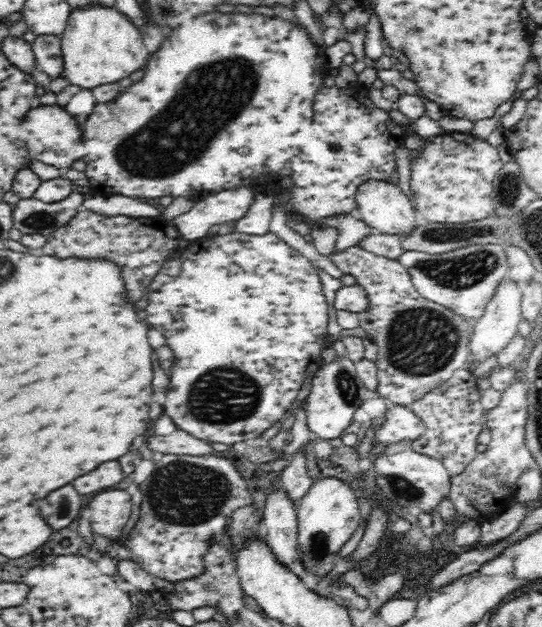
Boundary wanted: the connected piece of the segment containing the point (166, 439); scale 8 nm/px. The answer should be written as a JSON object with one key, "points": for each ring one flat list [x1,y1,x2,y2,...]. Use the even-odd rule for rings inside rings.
{"points":[[181,429,171,435,159,437,151,435,151,437,147,437,147,445,149,445,151,451,156,453,157,457,167,453,173,455,191,454,194,456,213,453,209,442]]}

